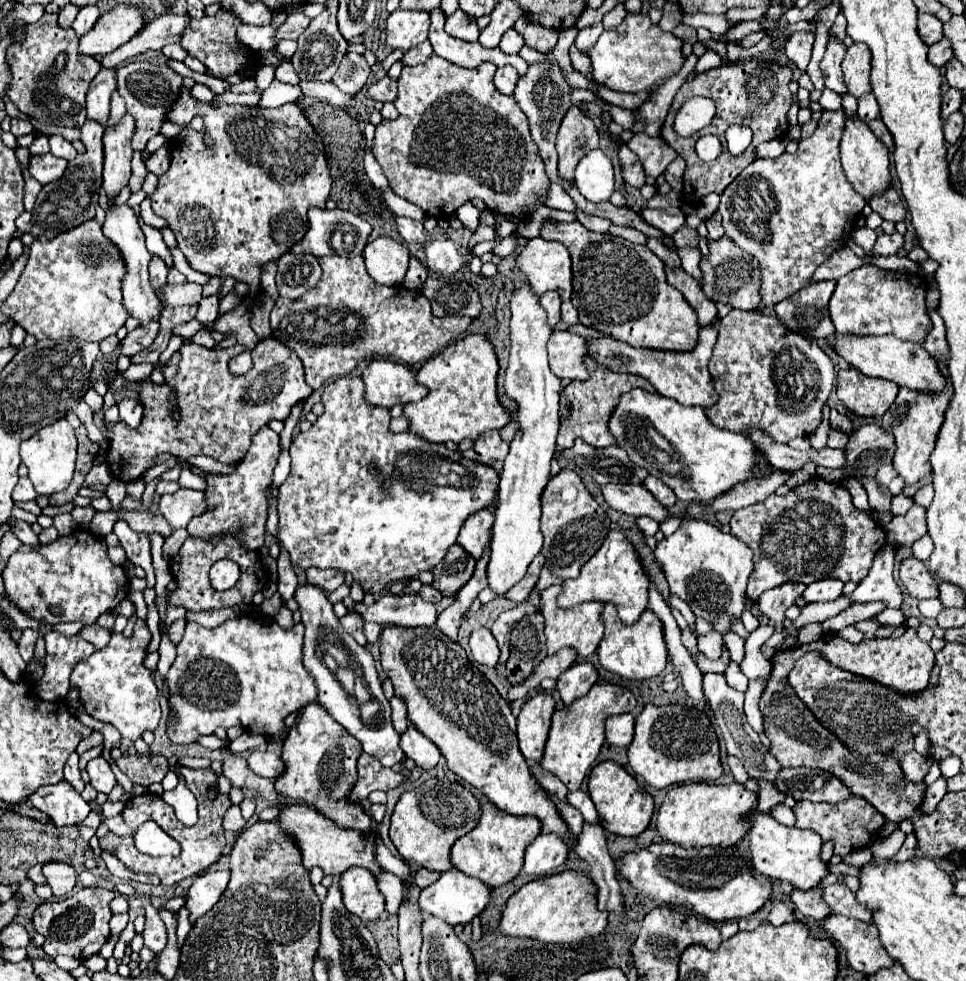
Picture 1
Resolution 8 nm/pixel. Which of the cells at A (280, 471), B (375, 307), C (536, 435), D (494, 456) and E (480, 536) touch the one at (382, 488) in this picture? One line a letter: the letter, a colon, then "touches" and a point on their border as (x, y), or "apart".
A: touches (289, 469)
B: touches (342, 376)
C: touches (498, 487)
D: touches (481, 462)
E: touches (466, 520)

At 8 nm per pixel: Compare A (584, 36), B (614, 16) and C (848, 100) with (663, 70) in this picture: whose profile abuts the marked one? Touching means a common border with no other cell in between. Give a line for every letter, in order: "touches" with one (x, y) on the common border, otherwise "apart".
A: touches (595, 42)
B: touches (617, 24)
C: apart

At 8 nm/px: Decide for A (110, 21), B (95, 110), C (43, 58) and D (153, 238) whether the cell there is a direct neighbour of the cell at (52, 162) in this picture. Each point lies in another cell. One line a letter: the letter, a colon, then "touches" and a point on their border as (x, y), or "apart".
A: apart
B: apart
C: apart
D: apart

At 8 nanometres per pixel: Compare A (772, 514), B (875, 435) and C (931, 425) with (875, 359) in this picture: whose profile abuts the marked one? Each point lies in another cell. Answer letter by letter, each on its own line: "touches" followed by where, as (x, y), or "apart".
A: apart
B: apart
C: touches (924, 391)

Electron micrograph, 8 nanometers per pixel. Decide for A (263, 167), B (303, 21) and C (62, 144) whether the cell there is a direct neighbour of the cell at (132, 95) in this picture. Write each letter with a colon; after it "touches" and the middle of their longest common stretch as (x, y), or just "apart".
A: touches (173, 103)
B: apart
C: apart

